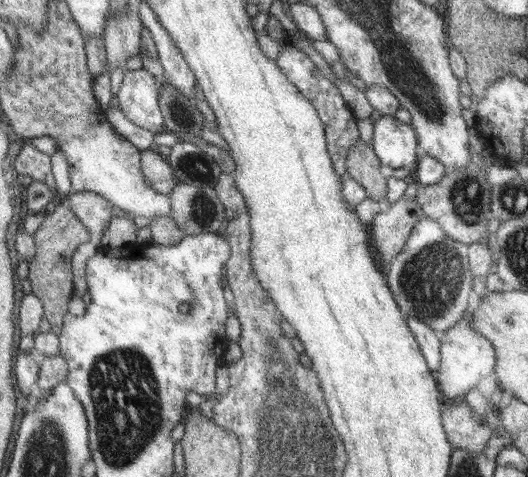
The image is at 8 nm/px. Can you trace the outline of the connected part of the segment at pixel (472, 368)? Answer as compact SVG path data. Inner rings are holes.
M466 311L465 316L452 329L445 331L445 337L441 340L440 353L441 363L437 370L441 393L445 395L445 399L451 401L462 400L463 395L467 395L469 391L476 389L481 380L493 376L493 368L495 368L495 350L486 338L477 334L472 328L472 311Z

